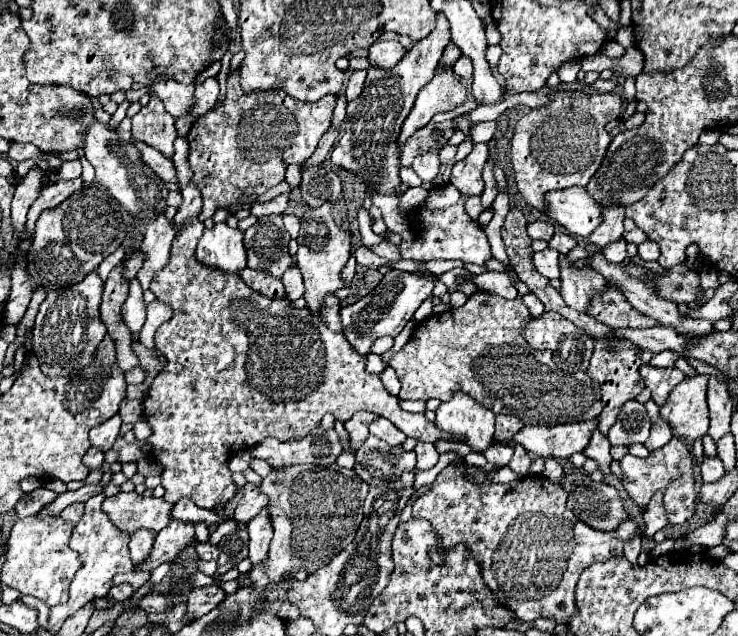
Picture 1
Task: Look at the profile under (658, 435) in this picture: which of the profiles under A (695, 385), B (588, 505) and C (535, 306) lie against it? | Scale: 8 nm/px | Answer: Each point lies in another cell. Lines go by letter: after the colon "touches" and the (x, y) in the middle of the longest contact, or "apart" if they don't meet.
A: touches (665, 421)
B: apart
C: apart

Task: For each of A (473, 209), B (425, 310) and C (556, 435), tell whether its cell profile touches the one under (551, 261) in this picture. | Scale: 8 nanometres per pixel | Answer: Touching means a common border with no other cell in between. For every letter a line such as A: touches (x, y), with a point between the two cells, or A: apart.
A: apart
B: apart
C: apart

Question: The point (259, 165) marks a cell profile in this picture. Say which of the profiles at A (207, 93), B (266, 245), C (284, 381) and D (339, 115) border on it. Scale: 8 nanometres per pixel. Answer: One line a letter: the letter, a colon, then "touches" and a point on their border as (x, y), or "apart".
A: touches (207, 111)
B: apart
C: touches (193, 183)
D: touches (333, 111)

